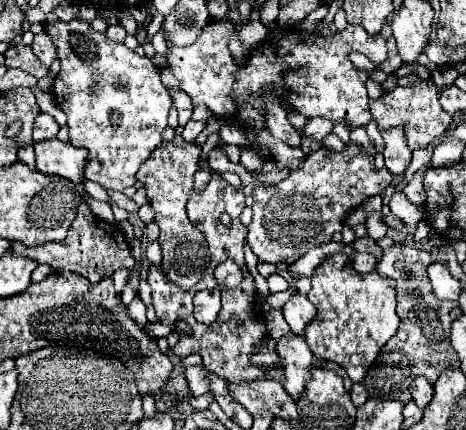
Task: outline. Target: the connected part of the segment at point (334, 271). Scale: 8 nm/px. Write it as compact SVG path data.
M336 253L314 269L308 299L316 305L314 321L304 329L308 347L318 361L336 361L354 383L360 383L368 367L376 361L380 349L398 331L396 315L396 281L378 275L356 273L346 265L344 253Z

